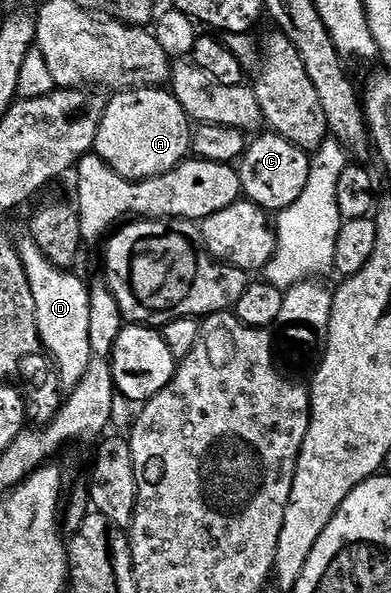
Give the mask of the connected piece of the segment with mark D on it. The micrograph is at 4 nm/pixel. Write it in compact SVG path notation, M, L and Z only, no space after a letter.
M19 240L16 248L22 260L24 271L28 275L28 283L32 287L32 299L36 303L36 327L42 340L42 348L56 366L59 382L73 383L79 381L84 377L84 371L88 371L88 363L92 359L92 343L88 339L88 327L92 316L90 289L77 277L77 272L57 269L51 263L50 258L42 254L42 248L35 241Z

